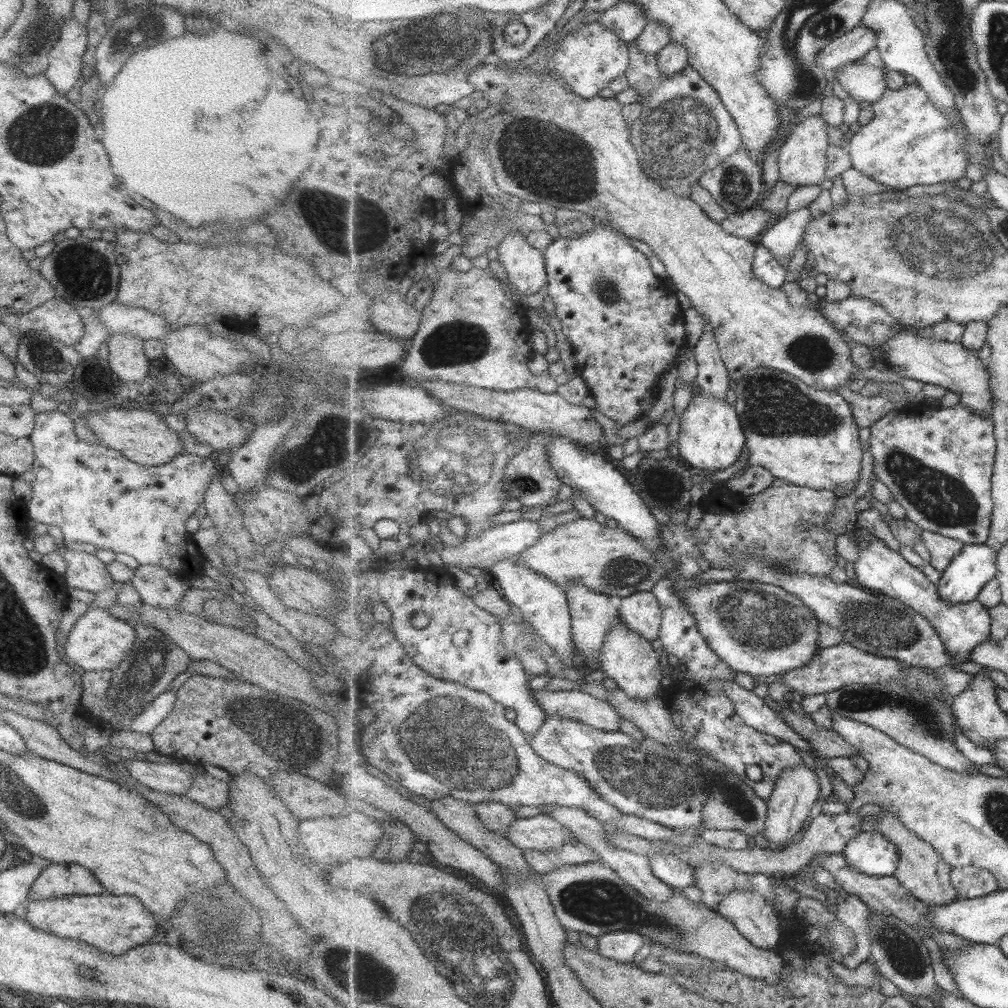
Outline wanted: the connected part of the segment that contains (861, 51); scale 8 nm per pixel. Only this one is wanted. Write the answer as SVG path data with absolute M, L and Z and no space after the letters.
M859 25L857 28L845 33L841 38L831 41L817 56L817 67L823 70L837 70L849 63L855 63L878 46L878 34L872 28Z

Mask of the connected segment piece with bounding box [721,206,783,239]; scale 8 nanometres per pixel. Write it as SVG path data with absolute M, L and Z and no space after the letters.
M756 209L746 211L743 214L730 214L723 222L722 227L729 234L739 235L741 238L751 239L753 236L763 234L770 226L783 216L774 220L774 214Z

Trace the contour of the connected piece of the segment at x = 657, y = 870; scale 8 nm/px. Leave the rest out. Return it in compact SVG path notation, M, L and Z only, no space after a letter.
M661 852L660 856L659 853L656 856L651 856L650 866L657 878L675 889L696 886L697 876L695 876L693 867L674 854Z

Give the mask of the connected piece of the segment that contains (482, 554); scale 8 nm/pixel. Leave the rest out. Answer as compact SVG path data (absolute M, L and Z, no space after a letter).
M519 519L515 522L499 524L493 529L479 535L479 537L465 538L461 547L442 547L441 556L445 561L444 568L447 569L451 565L456 567L475 567L489 574L491 567L505 559L516 558L528 549L537 545L539 539L543 537L543 530L537 521Z

